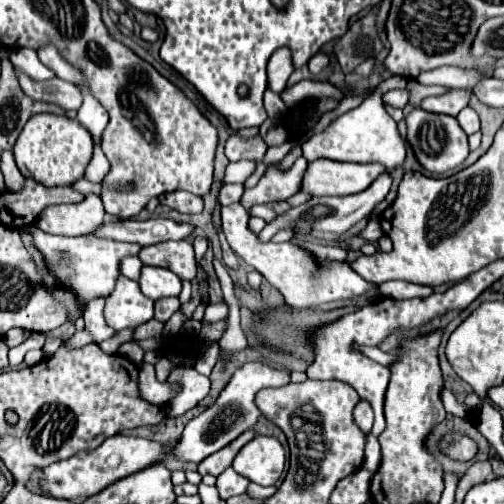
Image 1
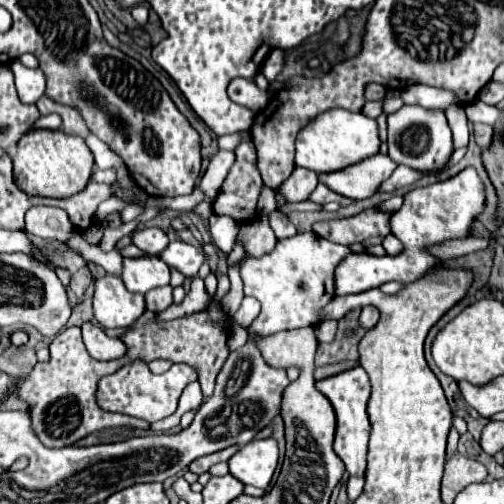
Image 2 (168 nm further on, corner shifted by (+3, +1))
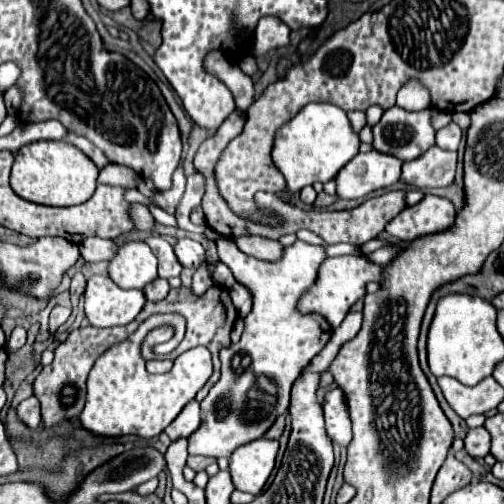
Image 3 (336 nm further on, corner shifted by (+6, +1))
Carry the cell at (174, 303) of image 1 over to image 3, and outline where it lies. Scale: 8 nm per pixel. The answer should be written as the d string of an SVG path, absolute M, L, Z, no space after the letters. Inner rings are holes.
M155 279L153 283L149 283L149 285L143 289L143 293L145 293L147 301L161 301L161 299L167 297L169 289L171 289L171 287L169 287L169 283L167 283L165 279Z

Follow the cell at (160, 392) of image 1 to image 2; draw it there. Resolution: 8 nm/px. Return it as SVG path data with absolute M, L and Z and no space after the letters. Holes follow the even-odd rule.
M136 359L124 367L120 367L112 375L106 375L98 381L96 403L104 411L122 413L122 415L138 417L146 423L154 423L164 417L170 417L176 411L178 399L180 399L184 387L192 381L198 381L198 371L196 371L196 367L192 367L188 363L172 365L166 375L154 375L144 361Z

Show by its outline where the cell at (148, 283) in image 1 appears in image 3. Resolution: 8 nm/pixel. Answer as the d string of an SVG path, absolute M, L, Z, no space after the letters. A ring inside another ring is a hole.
M129 241L121 245L119 253L109 263L109 277L121 289L143 289L157 273L157 257L143 241Z

